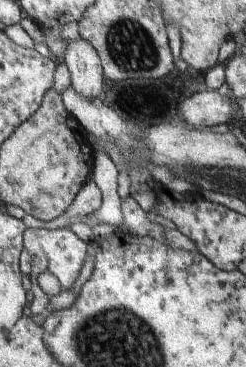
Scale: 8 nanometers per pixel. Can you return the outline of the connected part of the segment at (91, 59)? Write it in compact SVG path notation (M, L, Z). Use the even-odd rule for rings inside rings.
M80 37L77 41L70 41L67 54L64 62L70 68L72 74L72 89L84 99L95 100L99 95L105 91L106 76L104 75L104 68L101 57L93 48L93 45Z

